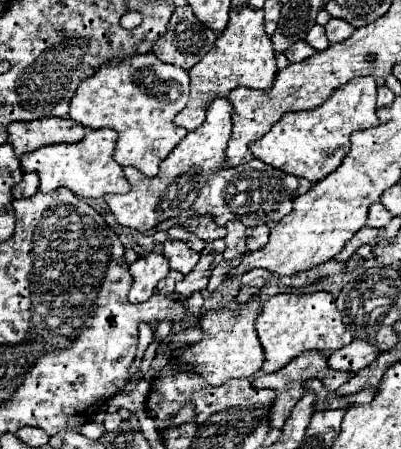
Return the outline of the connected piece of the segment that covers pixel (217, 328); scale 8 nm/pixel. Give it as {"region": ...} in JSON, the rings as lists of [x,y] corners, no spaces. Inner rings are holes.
{"region":[[[254,295],[248,303],[240,305],[236,301],[226,303],[222,309],[210,309],[202,313],[200,325],[204,329],[204,337],[190,347],[176,351],[174,357],[182,365],[192,365],[198,373],[202,373],[210,385],[222,385],[232,377],[252,377],[260,371],[264,363],[264,347],[260,347],[260,339],[256,335],[256,319],[262,311],[262,301]]]}

